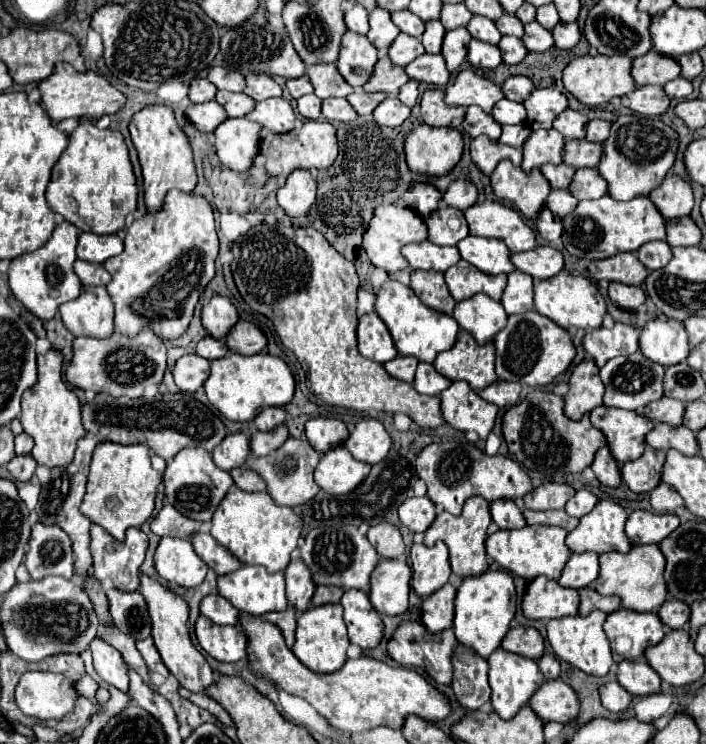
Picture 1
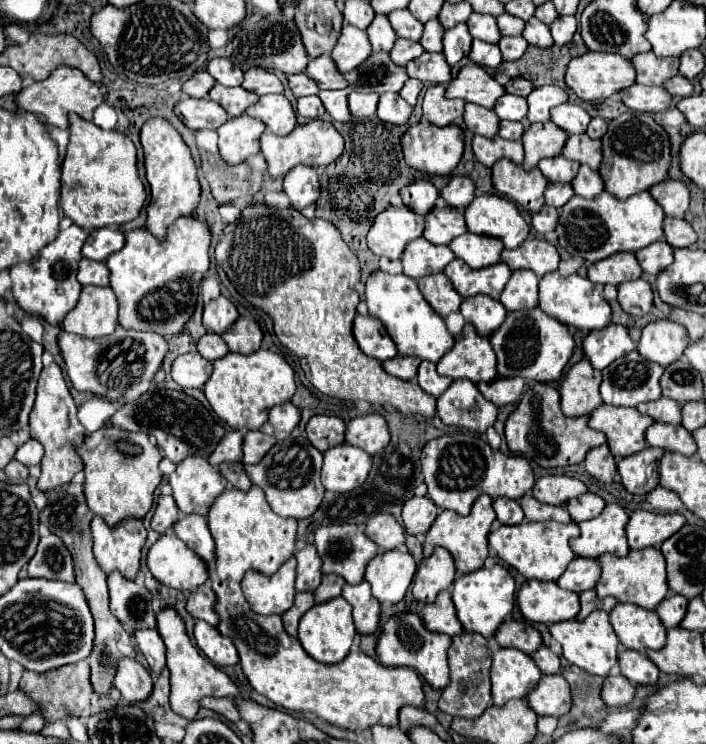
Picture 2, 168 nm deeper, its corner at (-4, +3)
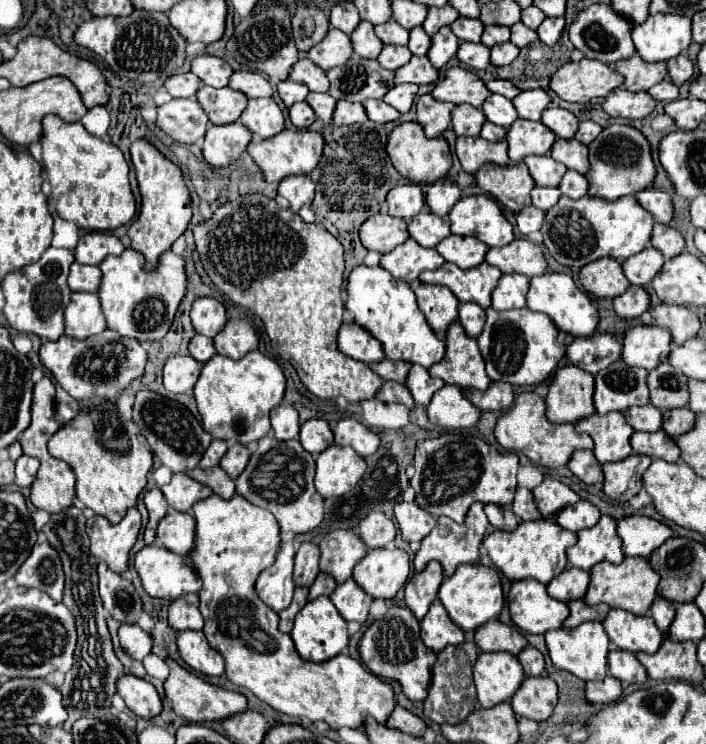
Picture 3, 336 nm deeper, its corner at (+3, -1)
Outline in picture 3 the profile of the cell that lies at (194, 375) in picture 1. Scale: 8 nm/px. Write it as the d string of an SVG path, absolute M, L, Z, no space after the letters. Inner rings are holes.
M172 356L164 364L164 388L170 392L190 392L200 376L200 364L192 356Z

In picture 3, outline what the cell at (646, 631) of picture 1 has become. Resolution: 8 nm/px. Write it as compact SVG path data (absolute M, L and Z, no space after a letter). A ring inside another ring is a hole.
M612 608L602 624L604 624L604 630L606 630L610 642L614 642L618 648L620 646L636 646L636 650L622 648L628 652L654 654L664 640L664 634L656 628L654 620L648 614L634 616L632 612Z

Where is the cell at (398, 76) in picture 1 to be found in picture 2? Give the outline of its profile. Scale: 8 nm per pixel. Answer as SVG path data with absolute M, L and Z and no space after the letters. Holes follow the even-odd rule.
M387 52L371 54L357 70L345 74L349 86L357 92L399 92L409 80L405 68L391 62Z

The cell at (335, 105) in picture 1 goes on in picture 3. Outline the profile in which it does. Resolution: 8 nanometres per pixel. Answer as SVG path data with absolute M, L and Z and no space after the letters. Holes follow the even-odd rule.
M310 92L306 102L310 104L310 108L316 112L316 116L328 126L332 122L332 114L334 114L334 108L336 108L336 100L330 96L330 94L316 94L316 92Z

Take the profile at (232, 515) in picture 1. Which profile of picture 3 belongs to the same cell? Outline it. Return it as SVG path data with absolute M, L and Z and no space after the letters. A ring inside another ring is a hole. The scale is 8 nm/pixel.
M212 494L210 498L194 504L194 518L196 518L196 540L194 548L190 550L190 560L202 578L202 590L198 592L200 598L200 612L204 616L204 634L208 644L218 650L226 660L226 678L236 684L244 686L250 692L254 692L262 702L272 706L274 710L308 718L310 722L326 722L330 728L358 728L364 724L364 716L370 714L380 724L386 722L390 712L396 706L394 692L388 682L376 678L372 672L368 672L360 662L346 654L338 654L326 662L312 664L308 660L302 660L298 652L294 650L294 642L290 634L282 634L278 630L278 614L270 610L256 594L254 584L262 570L274 564L274 556L280 546L280 528L276 518L262 510L242 496L234 496L230 500L222 500L220 496Z

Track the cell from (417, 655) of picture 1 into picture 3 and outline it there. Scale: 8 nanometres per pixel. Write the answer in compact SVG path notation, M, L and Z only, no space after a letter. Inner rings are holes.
M390 606L386 616L380 620L374 620L364 636L360 638L358 646L360 658L364 666L378 678L388 682L398 682L402 686L402 692L408 700L424 700L430 684L430 668L436 662L436 654L430 652L422 640L420 640L420 624L414 618L414 614L408 608L402 606Z

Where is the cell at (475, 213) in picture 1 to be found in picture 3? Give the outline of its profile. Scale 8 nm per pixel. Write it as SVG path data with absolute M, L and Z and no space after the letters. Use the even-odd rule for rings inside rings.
M480 194L480 196L466 196L466 198L460 198L456 202L456 206L450 210L448 214L448 220L450 220L450 228L452 228L452 234L458 234L458 236L470 236L470 232L474 232L474 238L482 240L488 248L492 246L506 246L514 240L514 232L512 232L512 224L502 216L502 210L500 206Z

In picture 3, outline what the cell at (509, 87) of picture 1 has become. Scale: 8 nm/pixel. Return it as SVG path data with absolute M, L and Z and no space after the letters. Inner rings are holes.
M490 80L490 82L486 82L486 88L490 92L494 92L494 94L502 94L502 96L506 96L510 100L520 94L520 90L510 80Z

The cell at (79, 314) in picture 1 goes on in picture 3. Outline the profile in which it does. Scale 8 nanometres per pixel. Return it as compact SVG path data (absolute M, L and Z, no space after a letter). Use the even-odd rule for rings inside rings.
M72 292L70 304L64 310L64 326L64 334L78 340L106 330L98 296L94 292Z

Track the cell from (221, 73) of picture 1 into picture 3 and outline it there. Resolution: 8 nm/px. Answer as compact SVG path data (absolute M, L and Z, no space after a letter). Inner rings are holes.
M200 54L192 60L192 72L202 80L202 84L210 84L214 88L228 86L232 68L226 60L210 54Z

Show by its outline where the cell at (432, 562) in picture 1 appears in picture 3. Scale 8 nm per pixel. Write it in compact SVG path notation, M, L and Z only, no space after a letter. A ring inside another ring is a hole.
M430 562L424 572L414 574L414 578L408 582L404 602L418 620L426 616L430 604L438 594L440 584L442 584L442 566L438 562Z

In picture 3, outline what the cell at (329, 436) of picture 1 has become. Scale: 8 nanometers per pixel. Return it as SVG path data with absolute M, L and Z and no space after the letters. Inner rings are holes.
M308 420L300 426L300 444L310 454L320 454L332 446L334 436L326 420Z

